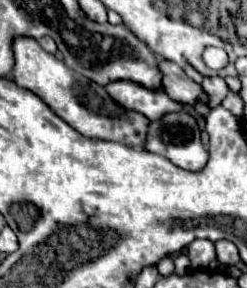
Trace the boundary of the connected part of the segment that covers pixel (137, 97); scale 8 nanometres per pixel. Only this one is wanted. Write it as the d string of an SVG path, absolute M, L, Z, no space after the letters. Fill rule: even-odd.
M110 82L106 92L110 98L114 98L114 102L118 102L118 106L126 106L126 110L138 110L138 114L146 114L150 120L158 120L166 112L182 110L182 106L168 94L160 90L148 90L134 82Z

